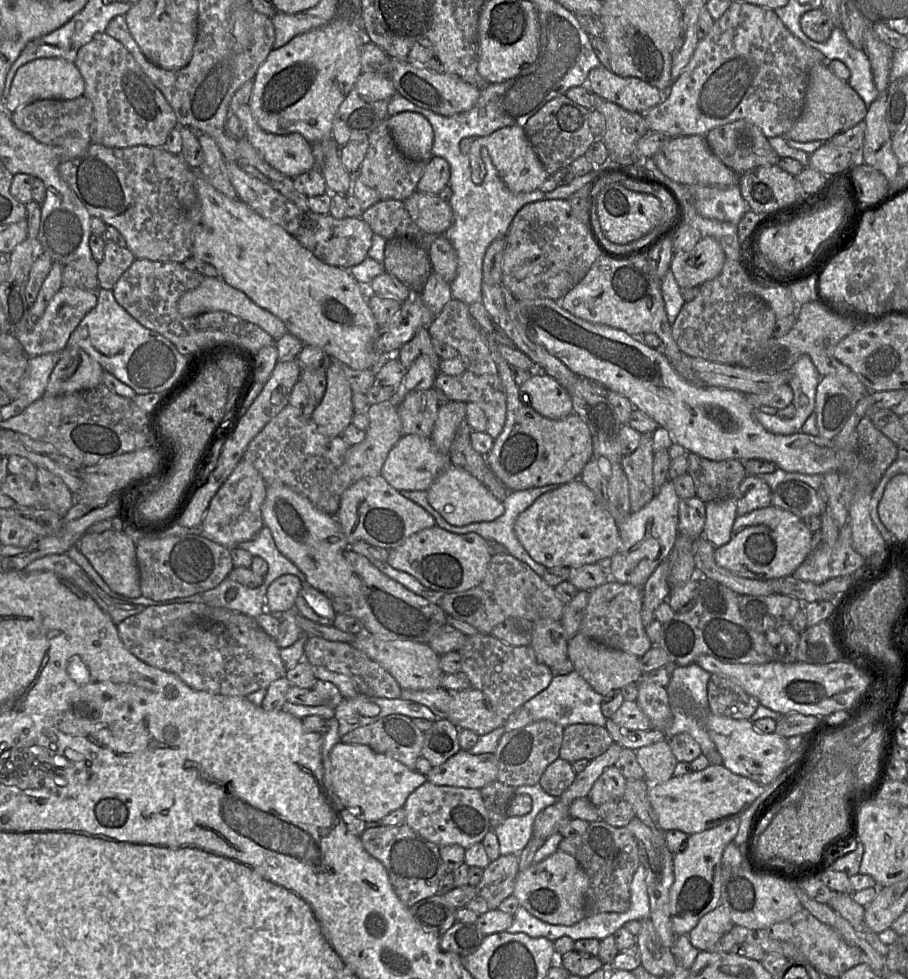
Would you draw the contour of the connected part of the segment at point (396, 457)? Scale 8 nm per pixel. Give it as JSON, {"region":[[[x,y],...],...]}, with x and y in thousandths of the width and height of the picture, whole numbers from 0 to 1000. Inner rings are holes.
{"region":[[[458,443],[443,444],[428,461],[421,476],[420,485],[437,502],[470,502],[480,488],[496,476],[494,464],[482,462],[474,446]]]}

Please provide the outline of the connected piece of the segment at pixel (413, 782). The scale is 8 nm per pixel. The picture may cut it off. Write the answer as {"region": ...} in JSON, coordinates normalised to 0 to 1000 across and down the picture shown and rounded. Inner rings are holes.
{"region":[[[373,757],[366,764],[363,775],[367,818],[371,813],[380,825],[396,830],[396,836],[403,840],[420,838],[433,827],[444,824],[449,813],[470,798],[468,792],[411,767],[404,761]]]}

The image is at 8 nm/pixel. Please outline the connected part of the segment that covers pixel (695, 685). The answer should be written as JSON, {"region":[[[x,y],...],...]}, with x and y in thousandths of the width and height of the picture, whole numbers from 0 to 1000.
{"region":[[[767,677],[757,680],[739,680],[739,694],[733,702],[740,725],[740,739],[730,747],[732,753],[758,749],[771,761],[774,771],[779,771],[784,766],[790,766],[776,744],[776,731],[782,728],[779,711],[779,700],[782,691],[783,687]]]}

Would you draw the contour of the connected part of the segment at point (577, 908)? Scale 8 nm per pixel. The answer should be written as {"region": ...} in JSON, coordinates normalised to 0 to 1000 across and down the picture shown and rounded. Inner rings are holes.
{"region":[[[612,868],[594,882],[586,882],[567,897],[565,915],[585,935],[594,940],[628,946],[644,937],[644,914],[649,897],[637,879],[628,872]]]}

